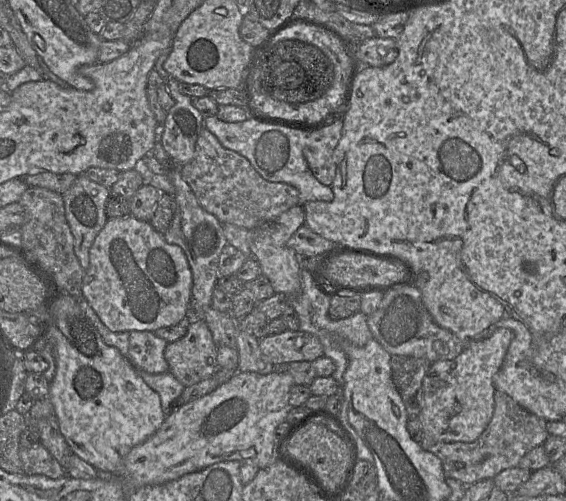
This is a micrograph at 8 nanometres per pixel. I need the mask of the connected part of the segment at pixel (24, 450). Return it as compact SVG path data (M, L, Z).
M41 443L36 447L20 446L19 455L26 475L44 475L51 479L66 475L66 470Z

